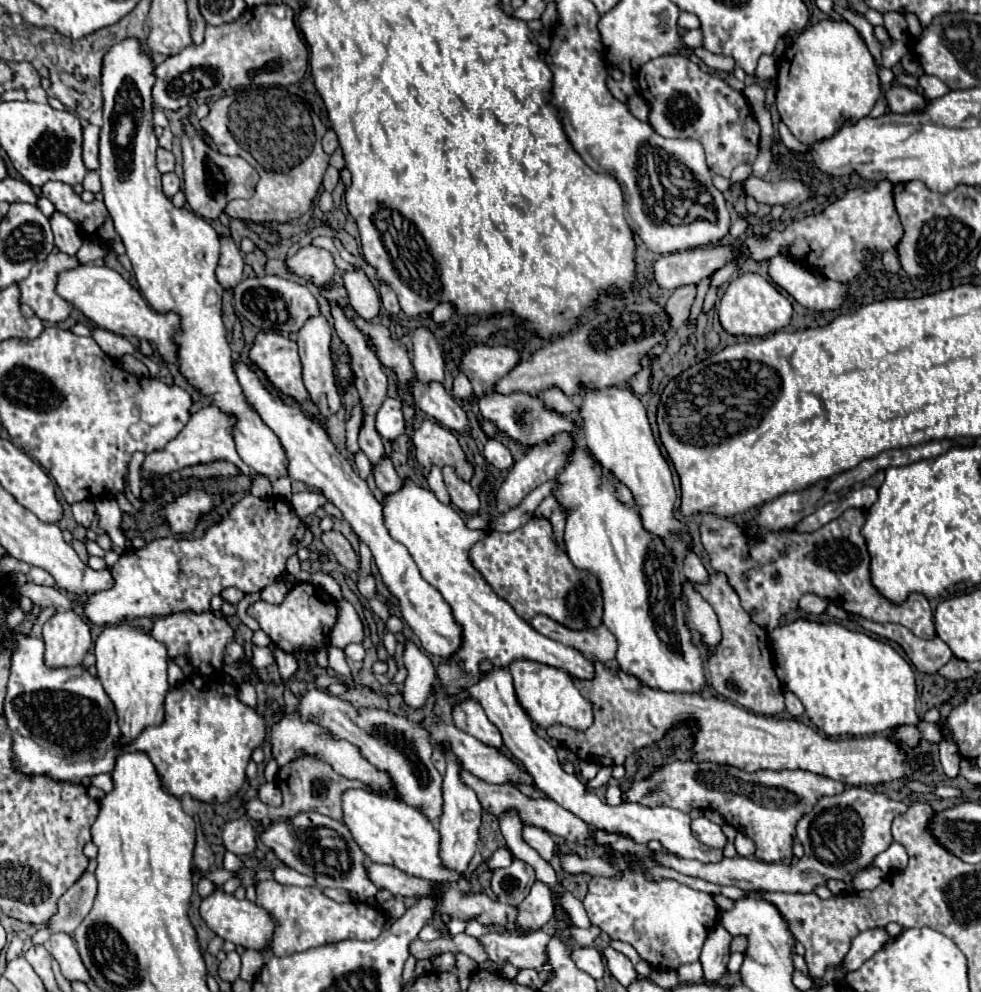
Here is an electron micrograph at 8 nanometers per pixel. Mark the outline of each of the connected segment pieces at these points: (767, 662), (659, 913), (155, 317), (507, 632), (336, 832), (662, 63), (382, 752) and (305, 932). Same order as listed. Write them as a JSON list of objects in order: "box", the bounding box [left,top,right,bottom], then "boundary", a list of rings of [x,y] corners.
[{"box":[696,574,784,716],"boundary":[[[712,574],[710,584],[696,584],[696,590],[712,604],[722,628],[722,644],[714,650],[714,654],[706,656],[710,684],[720,696],[744,706],[746,710],[768,716],[780,714],[784,710],[784,688],[774,670],[774,658],[766,630],[752,622],[724,574]]]},{"box":[584,852,720,970],"boundary":[[[606,852],[602,856],[608,864],[612,864],[620,876],[592,876],[588,882],[588,894],[584,898],[584,908],[588,912],[588,918],[594,926],[604,930],[610,938],[618,938],[622,942],[628,942],[636,948],[640,958],[656,970],[676,970],[682,964],[692,964],[700,958],[702,946],[706,936],[716,928],[720,912],[716,912],[716,902],[710,894],[692,890],[686,884],[680,884],[676,880],[664,878],[664,880],[650,880],[646,876],[644,866],[640,866],[640,858],[632,856],[630,860],[626,856],[616,856],[616,852]]]},{"box":[56,264,182,364],"boundary":[[[80,264],[78,268],[74,268],[70,272],[64,272],[58,278],[56,290],[62,298],[72,302],[76,310],[80,310],[84,316],[88,316],[98,328],[110,330],[110,332],[126,336],[126,338],[134,336],[138,340],[150,340],[150,342],[156,344],[160,356],[166,362],[176,364],[178,344],[174,342],[174,338],[182,332],[180,316],[176,312],[164,312],[162,314],[162,312],[152,310],[148,306],[148,302],[144,300],[144,296],[138,292],[138,288],[134,288],[118,272],[110,270],[108,266]]]},{"box":[384,480,596,694],"boundary":[[[412,480],[404,482],[404,488],[396,494],[384,496],[384,522],[390,536],[404,544],[420,568],[420,574],[430,582],[444,600],[452,606],[454,618],[460,622],[464,636],[462,648],[438,668],[440,684],[448,694],[458,694],[478,682],[478,664],[488,658],[494,666],[506,668],[510,662],[526,658],[554,668],[562,668],[580,680],[592,680],[596,676],[594,662],[588,660],[578,648],[560,644],[538,634],[524,618],[520,618],[514,608],[496,596],[488,582],[476,572],[468,552],[472,544],[484,538],[482,530],[470,530],[462,520],[460,512],[450,504],[442,504],[430,490],[416,486]]]},{"box":[260,812,378,898],"boundary":[[[304,812],[292,820],[270,824],[266,832],[260,834],[260,840],[274,850],[278,860],[306,876],[312,876],[320,888],[344,888],[358,898],[372,898],[378,888],[368,880],[368,872],[364,872],[366,856],[348,832],[348,826],[332,820],[318,812]]]},{"box":[638,56,760,178],"boundary":[[[660,56],[638,70],[642,96],[650,104],[648,122],[664,138],[694,138],[706,150],[708,168],[724,178],[742,162],[758,156],[760,126],[750,114],[746,98],[726,82],[710,78],[684,56]]]},{"box":[298,688,444,822],"boundary":[[[316,688],[306,692],[298,704],[300,716],[304,716],[304,720],[316,720],[316,724],[320,724],[320,728],[328,728],[332,736],[340,736],[340,740],[356,744],[356,748],[360,748],[360,754],[370,764],[376,764],[376,768],[388,772],[388,776],[392,776],[392,782],[396,784],[400,798],[406,804],[418,808],[432,822],[440,820],[444,806],[442,774],[432,762],[434,746],[428,740],[428,730],[420,722],[414,722],[390,710],[360,708],[348,700],[342,700],[338,696],[328,694],[326,690]]]},{"box":[256,880,384,956],"boundary":[[[266,880],[256,884],[256,904],[270,910],[276,922],[272,952],[276,956],[288,956],[294,952],[304,952],[308,948],[318,948],[324,944],[334,944],[342,940],[374,940],[380,936],[384,928],[384,912],[374,910],[364,902],[334,902],[324,896],[318,886],[284,886],[274,880]]]}]

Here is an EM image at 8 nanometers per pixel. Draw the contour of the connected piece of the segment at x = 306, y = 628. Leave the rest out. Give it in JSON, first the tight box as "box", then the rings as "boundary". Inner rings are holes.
{"box":[248,584,336,652],"boundary":[[[296,584],[282,604],[268,604],[268,602],[254,602],[248,606],[248,614],[258,620],[260,628],[272,638],[272,642],[282,648],[284,652],[298,652],[308,650],[314,652],[322,648],[328,640],[330,628],[336,622],[336,602],[328,592],[314,584]]]}

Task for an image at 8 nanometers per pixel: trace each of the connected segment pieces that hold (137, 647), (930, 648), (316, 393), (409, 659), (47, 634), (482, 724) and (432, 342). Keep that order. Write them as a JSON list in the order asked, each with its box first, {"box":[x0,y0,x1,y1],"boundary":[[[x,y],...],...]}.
[{"box":[96,624,170,742],"boundary":[[[116,624],[104,626],[96,640],[96,668],[98,678],[116,706],[118,724],[122,728],[122,742],[134,740],[144,728],[160,724],[164,718],[164,696],[170,690],[166,680],[168,650],[148,630]]]},{"box":[850,616,954,674],"boundary":[[[850,616],[850,618],[856,620],[866,632],[872,632],[880,638],[900,644],[904,648],[904,652],[908,654],[908,658],[912,660],[912,664],[920,672],[936,674],[944,664],[948,664],[954,658],[952,650],[938,636],[932,640],[922,640],[900,624],[878,624],[878,622],[872,622],[866,618],[858,618],[858,616]]]},{"box":[298,316,342,418],"boundary":[[[316,316],[310,318],[304,328],[298,332],[298,348],[300,348],[300,360],[302,360],[302,378],[304,378],[304,386],[310,394],[310,400],[314,402],[314,406],[318,408],[322,418],[330,418],[334,412],[340,410],[342,398],[336,386],[336,378],[334,378],[334,362],[332,362],[332,354],[330,354],[330,326],[326,322],[324,316]]]},{"box":[404,638,436,708],"boundary":[[[404,638],[404,666],[408,670],[404,682],[404,702],[410,708],[424,708],[436,682],[436,666],[410,638]]]},{"box":[42,610,92,668],"boundary":[[[58,610],[42,630],[46,644],[46,664],[52,668],[78,666],[92,646],[92,634],[86,618],[74,610]]]},{"box":[452,698,502,748],"boundary":[[[468,698],[468,700],[454,704],[452,718],[454,718],[454,726],[460,728],[462,732],[478,738],[480,742],[484,742],[488,746],[494,746],[494,748],[502,746],[498,728],[486,718],[484,710],[480,708],[480,704],[476,700]]]},{"box":[412,328,444,384],"boundary":[[[418,328],[414,332],[414,348],[412,348],[412,366],[420,384],[444,382],[444,358],[438,348],[436,338],[430,330]]]}]

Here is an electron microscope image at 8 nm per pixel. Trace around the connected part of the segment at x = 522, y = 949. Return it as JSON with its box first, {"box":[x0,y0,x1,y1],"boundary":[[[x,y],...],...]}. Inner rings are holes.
{"box":[480,930,552,972],"boundary":[[[534,930],[534,932],[522,932],[516,936],[500,936],[498,932],[486,932],[480,936],[488,956],[494,962],[504,962],[504,964],[514,964],[518,970],[532,968],[536,972],[542,972],[544,960],[544,944],[552,940],[550,934],[544,930]]]}

